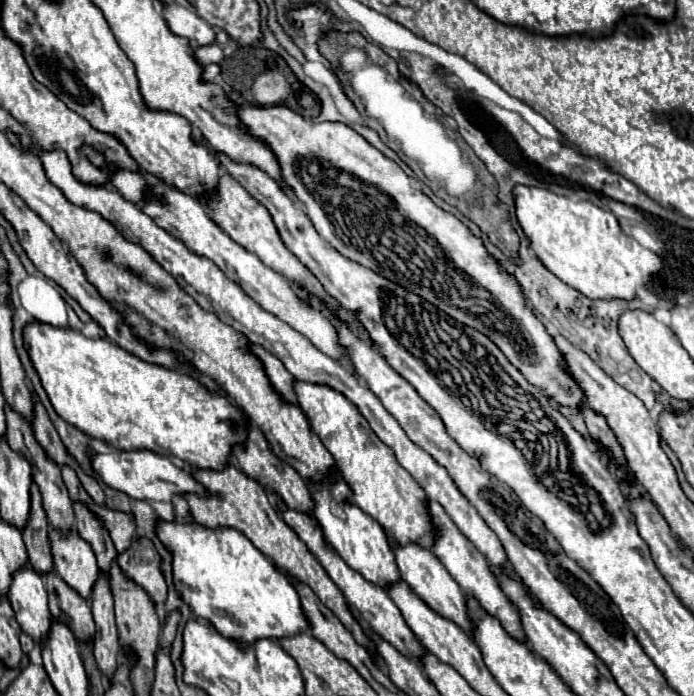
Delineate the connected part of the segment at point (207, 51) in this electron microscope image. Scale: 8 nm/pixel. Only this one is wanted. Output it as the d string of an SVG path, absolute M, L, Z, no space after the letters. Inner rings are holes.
M210 44L210 46L200 46L198 50L192 52L196 62L200 66L206 66L206 64L218 64L222 60L222 48L218 44Z

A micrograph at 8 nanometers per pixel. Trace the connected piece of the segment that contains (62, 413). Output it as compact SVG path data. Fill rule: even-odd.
M30 322L24 326L24 344L56 414L84 434L114 448L146 448L162 456L180 458L192 468L222 470L228 464L232 446L246 438L246 416L224 394L206 390L186 372L144 362L108 338L92 340L74 328Z

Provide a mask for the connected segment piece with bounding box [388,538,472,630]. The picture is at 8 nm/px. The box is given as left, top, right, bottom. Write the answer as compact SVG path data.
M388 538L394 558L396 558L396 566L400 570L400 578L404 582L410 584L410 588L440 616L450 618L452 622L456 622L460 628L464 630L472 630L470 620L466 616L466 606L464 606L464 594L460 590L460 586L454 582L454 578L450 576L450 572L442 566L442 562L432 554L430 548L420 546L418 542L408 542L404 546L400 546L394 538Z

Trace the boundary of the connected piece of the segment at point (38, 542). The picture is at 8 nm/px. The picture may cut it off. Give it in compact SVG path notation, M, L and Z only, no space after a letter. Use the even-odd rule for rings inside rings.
M32 484L32 510L28 526L22 530L22 538L28 548L28 558L34 570L38 570L38 574L48 574L50 570L54 570L50 538L48 538L48 522L36 484Z

